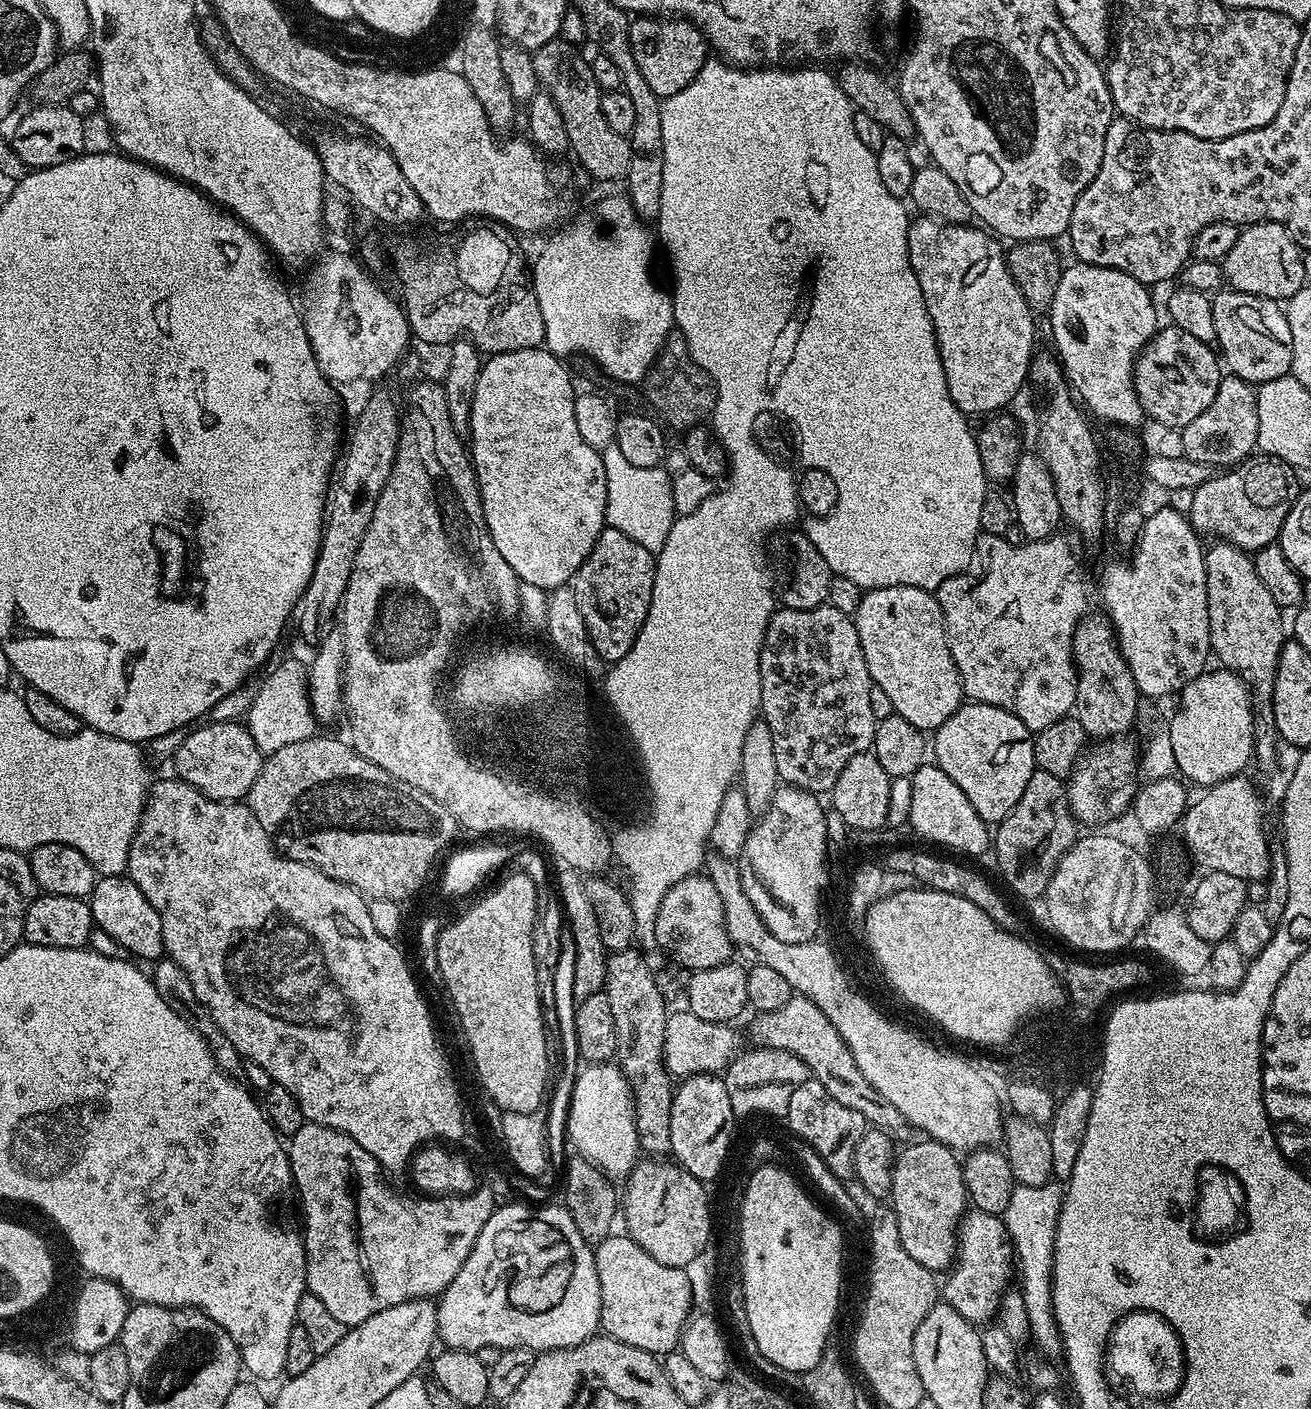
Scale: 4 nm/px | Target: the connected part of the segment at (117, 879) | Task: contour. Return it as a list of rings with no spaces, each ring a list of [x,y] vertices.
[[[127,875],[99,877],[90,903],[93,925],[110,934],[129,957],[137,961],[155,962],[165,955],[162,922],[158,918],[158,910],[154,910],[150,902],[146,902],[146,894],[142,894],[142,890],[138,890],[138,886],[134,886],[134,882],[129,880]]]

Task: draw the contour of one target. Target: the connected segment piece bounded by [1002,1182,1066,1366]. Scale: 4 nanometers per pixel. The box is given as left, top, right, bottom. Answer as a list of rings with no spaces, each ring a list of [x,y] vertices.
[[[1017,1183],[1016,1189],[1010,1194],[1010,1206],[1006,1206],[1002,1217],[1006,1230],[1012,1239],[1012,1251],[1014,1264],[1018,1269],[1018,1289],[1026,1304],[1027,1317],[1029,1318],[1029,1330],[1033,1343],[1036,1342],[1038,1351],[1052,1365],[1059,1365],[1065,1359],[1064,1343],[1060,1337],[1060,1327],[1054,1314],[1054,1298],[1052,1297],[1052,1267],[1054,1266],[1054,1238],[1056,1237],[1056,1223],[1060,1217],[1060,1204],[1064,1200],[1064,1194],[1059,1183],[1056,1184],[1028,1184]]]

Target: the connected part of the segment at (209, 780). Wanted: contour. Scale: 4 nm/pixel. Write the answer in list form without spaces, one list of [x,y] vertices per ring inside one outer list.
[[[216,720],[213,724],[203,724],[193,727],[187,733],[189,736],[177,746],[175,775],[211,800],[243,801],[262,770],[265,753],[258,750],[250,730],[243,723]]]

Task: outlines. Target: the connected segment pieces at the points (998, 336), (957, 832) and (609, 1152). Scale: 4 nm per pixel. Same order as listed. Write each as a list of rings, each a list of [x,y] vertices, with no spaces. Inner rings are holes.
[[[925,214],[919,218],[921,220],[913,219],[908,226],[908,261],[918,278],[918,286],[922,286],[922,298],[926,298],[926,310],[934,326],[950,398],[954,398],[965,414],[999,413],[1007,409],[1004,407],[1028,380],[1028,367],[1034,355],[1032,347],[1036,344],[1032,307],[1010,274],[1005,245],[991,231],[980,226],[972,228],[971,223],[945,223]]]
[[[925,762],[912,777],[914,795],[910,797],[910,818],[908,824],[924,840],[965,852],[968,856],[980,856],[990,848],[990,828],[984,819],[970,806],[970,798],[962,794],[946,773],[934,762]]]
[[[594,1062],[589,1068],[588,1075],[582,1078],[583,1083],[584,1080],[587,1083],[587,1100],[584,1101],[583,1083],[576,1083],[572,1091],[567,1139],[579,1155],[607,1172],[609,1177],[631,1177],[642,1152],[636,1129],[636,1103],[632,1101],[632,1087],[615,1063]]]

